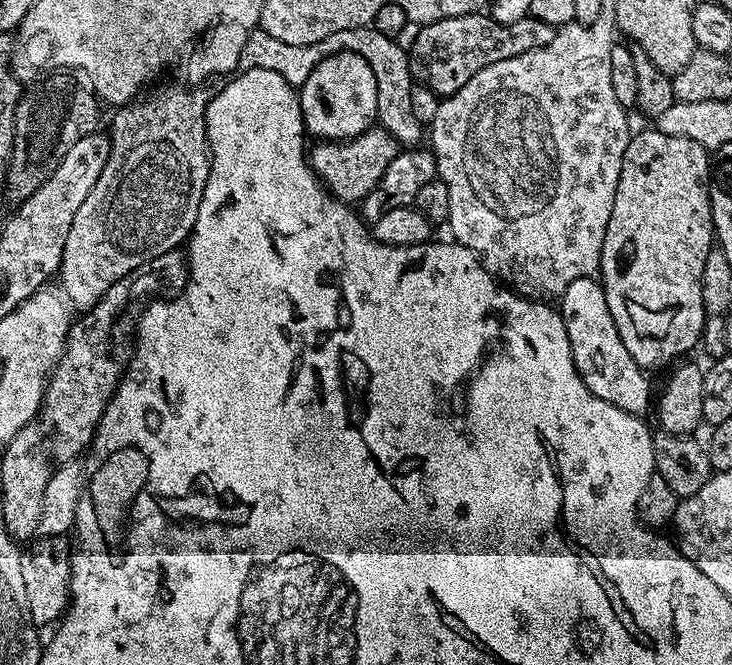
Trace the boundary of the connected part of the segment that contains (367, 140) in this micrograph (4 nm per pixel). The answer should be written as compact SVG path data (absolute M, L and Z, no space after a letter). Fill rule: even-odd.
M373 126L352 140L339 142L320 142L317 148L310 152L312 171L324 182L325 188L336 197L345 202L363 202L378 186L382 174L386 174L386 166L394 162L398 145L384 128ZM356 200L356 201L352 201Z

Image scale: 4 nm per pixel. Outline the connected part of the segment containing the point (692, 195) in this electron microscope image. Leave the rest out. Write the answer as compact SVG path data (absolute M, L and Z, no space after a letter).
M655 130L640 132L631 137L626 146L626 154L622 158L622 174L618 178L618 190L614 194L614 210L610 210L610 226L606 226L606 238L602 242L600 255L600 271L598 279L604 285L606 306L610 306L610 315L614 318L614 326L618 326L618 334L630 350L630 358L638 362L645 370L651 368L667 369L673 362L679 361L683 352L701 343L704 334L704 317L702 306L702 266L706 266L706 254L714 251L714 229L712 226L712 199L708 197L710 183L709 153L698 142L690 142L690 138L674 138L674 134L662 134Z

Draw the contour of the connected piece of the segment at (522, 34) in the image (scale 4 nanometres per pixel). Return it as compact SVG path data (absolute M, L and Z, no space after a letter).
M471 12L423 25L408 50L413 77L440 97L452 96L480 70L503 59L554 42L557 27L528 15L517 22L500 24L486 12Z

